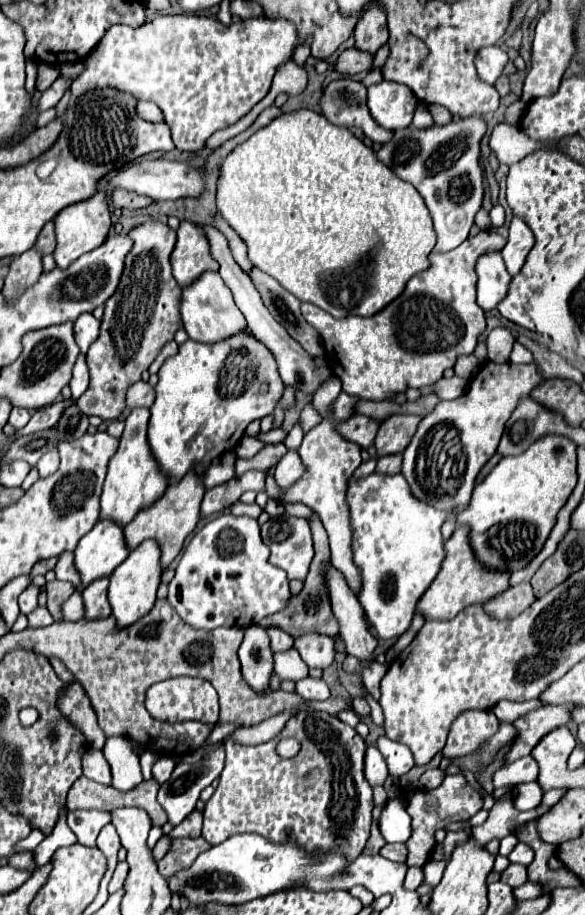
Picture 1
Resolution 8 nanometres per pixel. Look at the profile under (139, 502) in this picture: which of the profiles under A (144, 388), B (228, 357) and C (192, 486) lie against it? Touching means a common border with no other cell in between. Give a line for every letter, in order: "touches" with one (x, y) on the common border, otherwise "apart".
A: touches (140, 407)
B: touches (151, 448)
C: touches (147, 506)

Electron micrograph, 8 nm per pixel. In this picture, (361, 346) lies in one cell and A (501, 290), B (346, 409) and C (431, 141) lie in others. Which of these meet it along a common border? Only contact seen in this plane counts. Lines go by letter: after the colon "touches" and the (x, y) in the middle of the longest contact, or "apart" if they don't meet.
A: touches (477, 279)
B: touches (350, 395)
C: touches (450, 249)

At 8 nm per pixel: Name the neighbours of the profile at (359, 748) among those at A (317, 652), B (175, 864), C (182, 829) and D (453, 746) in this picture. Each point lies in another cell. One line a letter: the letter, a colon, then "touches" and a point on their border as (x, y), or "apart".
A: apart
B: touches (206, 839)
C: touches (202, 823)
D: apart

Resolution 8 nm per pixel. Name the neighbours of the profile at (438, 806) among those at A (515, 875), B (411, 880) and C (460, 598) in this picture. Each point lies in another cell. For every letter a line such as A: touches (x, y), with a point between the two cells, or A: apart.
A: apart
B: touches (414, 866)
C: apart

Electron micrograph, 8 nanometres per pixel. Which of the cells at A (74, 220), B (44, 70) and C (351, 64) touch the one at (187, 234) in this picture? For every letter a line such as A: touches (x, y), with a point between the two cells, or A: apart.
A: apart
B: apart
C: apart

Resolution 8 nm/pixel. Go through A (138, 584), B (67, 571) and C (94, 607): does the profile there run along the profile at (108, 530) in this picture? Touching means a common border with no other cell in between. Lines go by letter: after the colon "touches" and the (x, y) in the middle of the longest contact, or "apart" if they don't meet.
A: touches (119, 564)
B: touches (77, 570)
C: touches (93, 581)

